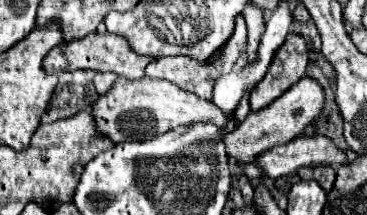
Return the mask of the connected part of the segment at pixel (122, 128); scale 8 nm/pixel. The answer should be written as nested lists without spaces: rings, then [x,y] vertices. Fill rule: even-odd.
[[[117,77],[109,93],[99,95],[91,101],[91,117],[97,125],[97,133],[105,133],[113,143],[123,141],[145,141],[155,135],[161,135],[179,125],[189,125],[195,121],[213,121],[217,125],[227,125],[225,115],[205,99],[197,95],[177,89],[177,85],[165,79],[141,77],[137,81],[127,81],[125,77]]]

